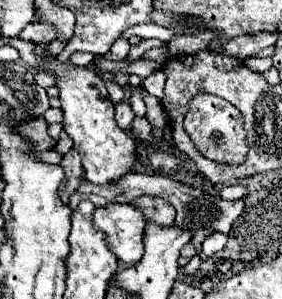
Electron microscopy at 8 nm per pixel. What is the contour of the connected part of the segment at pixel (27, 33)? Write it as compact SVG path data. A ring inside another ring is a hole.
M27 24L27 28L23 28L21 32L21 40L27 42L53 42L57 40L57 30L53 26L47 24Z

